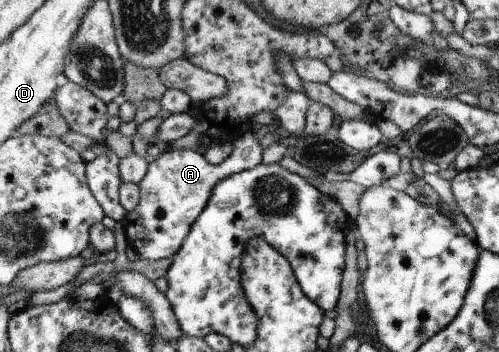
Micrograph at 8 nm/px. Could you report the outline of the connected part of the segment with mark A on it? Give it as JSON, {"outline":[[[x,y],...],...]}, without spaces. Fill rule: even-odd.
{"outline":[[[250,128],[238,129],[230,141],[234,146],[233,152],[218,165],[209,162],[205,155],[191,150],[191,148],[172,147],[166,149],[157,160],[149,164],[146,176],[139,183],[139,190],[141,190],[139,204],[133,208],[133,211],[127,213],[126,222],[120,226],[119,233],[122,241],[129,244],[141,259],[155,261],[175,256],[185,244],[186,237],[191,231],[191,226],[199,218],[199,214],[203,212],[203,208],[207,206],[211,190],[221,180],[225,180],[229,176],[234,176],[234,174],[254,169],[255,166],[262,162],[262,152],[264,149],[255,140],[254,132]]]}

